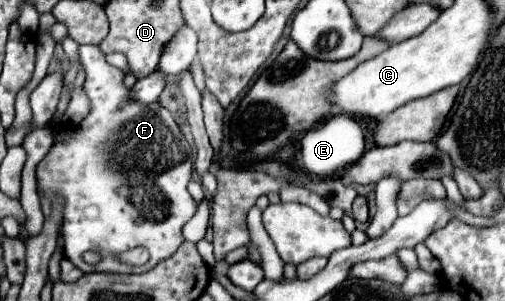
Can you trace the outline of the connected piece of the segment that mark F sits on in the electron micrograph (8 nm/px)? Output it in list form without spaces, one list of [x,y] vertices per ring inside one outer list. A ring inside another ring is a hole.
[[[81,45],[79,55],[87,73],[85,93],[91,99],[91,113],[75,125],[71,139],[55,143],[37,165],[37,187],[49,197],[59,193],[65,199],[63,249],[65,257],[83,273],[145,273],[179,249],[181,229],[199,207],[187,191],[193,165],[191,147],[165,107],[157,103],[143,107],[127,99],[123,71],[109,65],[97,45]],[[135,167],[143,171],[139,181],[133,177]],[[135,247],[149,251],[145,265],[127,265],[117,259],[87,265],[81,259],[85,251],[117,255]]]

